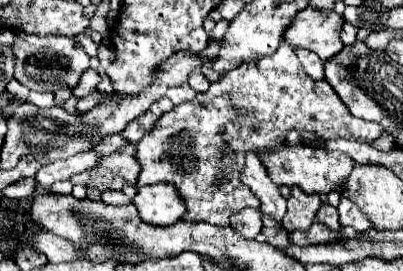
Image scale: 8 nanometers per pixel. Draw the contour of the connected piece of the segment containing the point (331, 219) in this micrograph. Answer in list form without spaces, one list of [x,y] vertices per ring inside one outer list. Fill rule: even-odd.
[[[324,204],[320,206],[318,214],[316,214],[316,220],[322,222],[330,232],[338,232],[340,230],[340,222],[338,222],[338,210],[330,204]]]

